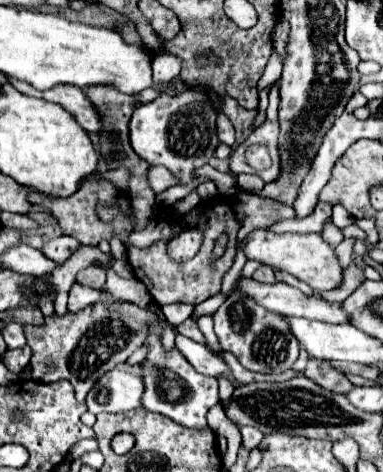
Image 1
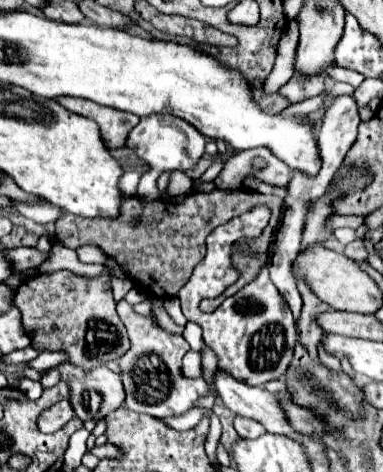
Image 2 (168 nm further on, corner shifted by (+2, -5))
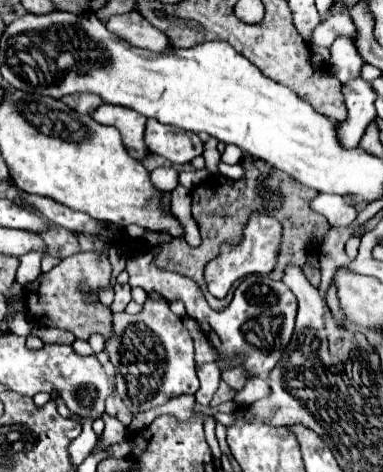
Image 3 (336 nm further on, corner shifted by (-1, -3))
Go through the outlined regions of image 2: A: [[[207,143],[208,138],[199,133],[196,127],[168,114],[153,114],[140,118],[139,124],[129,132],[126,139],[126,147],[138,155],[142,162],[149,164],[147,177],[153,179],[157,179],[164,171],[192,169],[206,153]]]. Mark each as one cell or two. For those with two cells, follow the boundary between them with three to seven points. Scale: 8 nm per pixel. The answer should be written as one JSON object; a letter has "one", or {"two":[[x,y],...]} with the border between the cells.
{"A":"one"}

